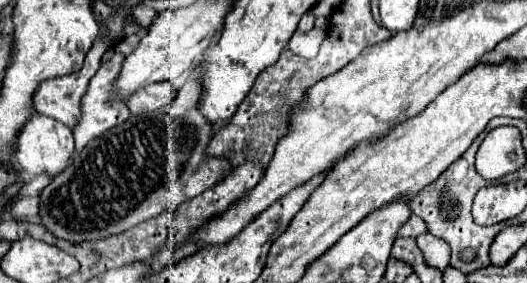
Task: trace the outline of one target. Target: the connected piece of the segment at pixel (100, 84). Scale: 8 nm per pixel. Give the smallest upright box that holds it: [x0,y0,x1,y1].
[72,33,140,153]

